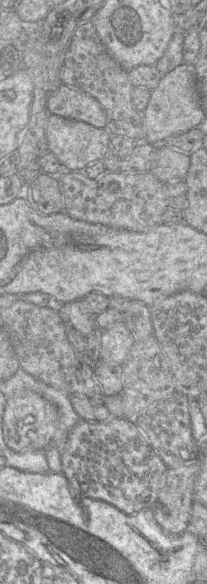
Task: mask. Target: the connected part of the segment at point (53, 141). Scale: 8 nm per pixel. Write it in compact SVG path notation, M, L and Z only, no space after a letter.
M49 114L46 125L48 151L69 171L83 171L91 163L102 160L111 147L111 134L105 128L96 128L79 120L71 120Z

